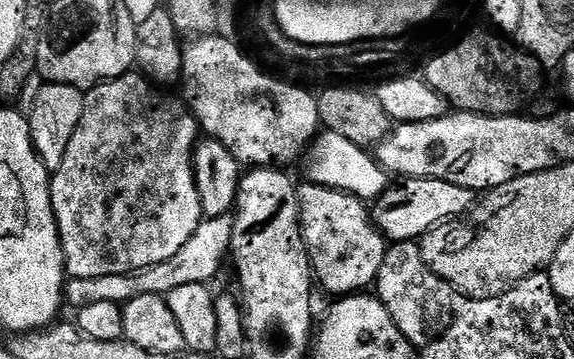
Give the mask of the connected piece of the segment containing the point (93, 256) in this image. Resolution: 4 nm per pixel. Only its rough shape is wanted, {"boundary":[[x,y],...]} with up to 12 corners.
{"boundary":[[132,71],[86,90],[51,178],[71,279],[205,220],[199,120]]}

